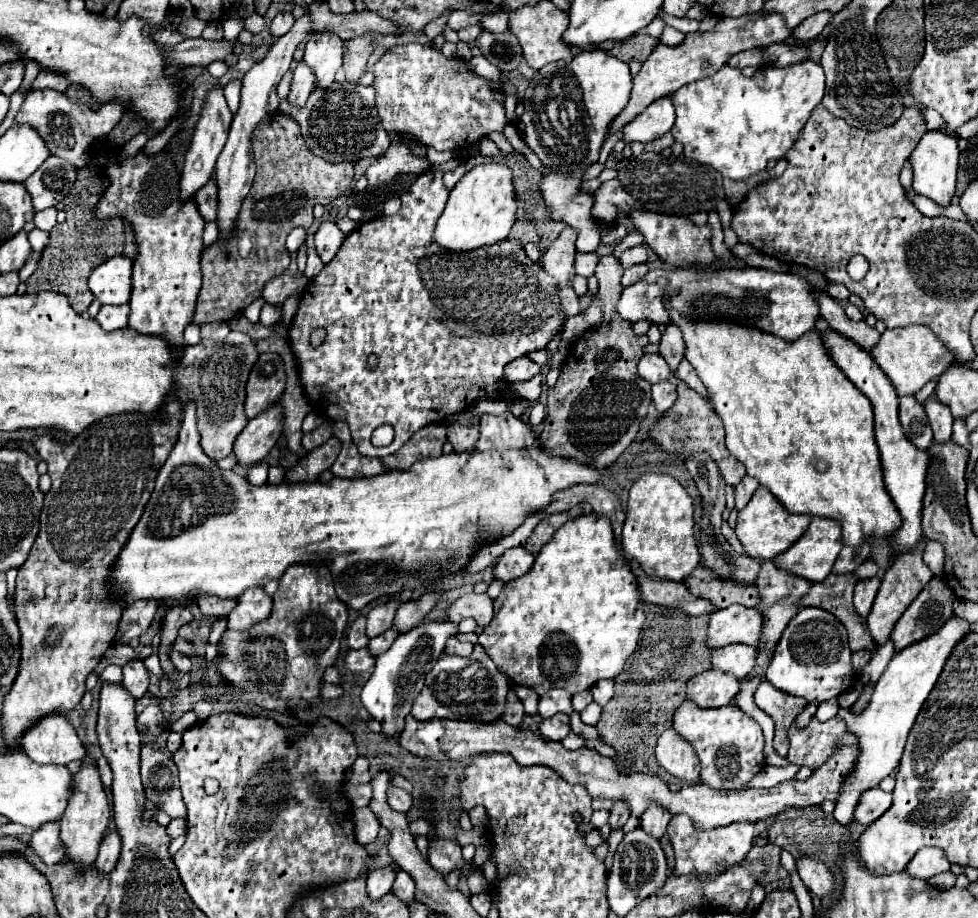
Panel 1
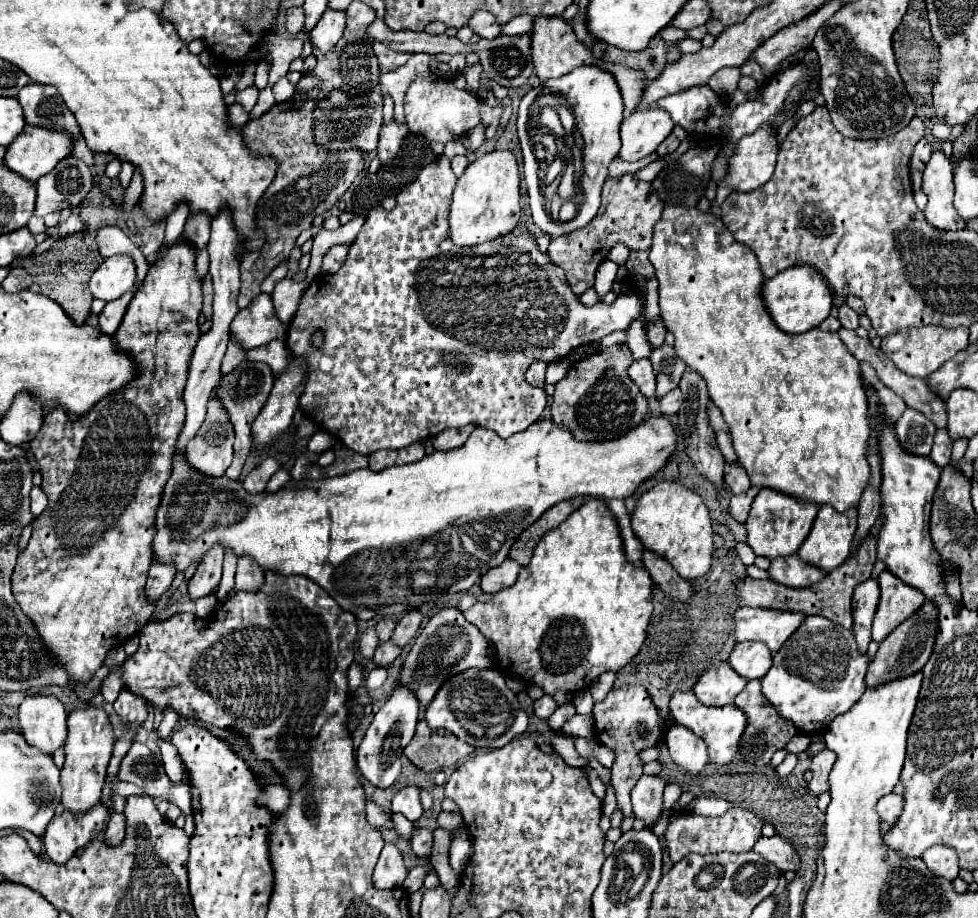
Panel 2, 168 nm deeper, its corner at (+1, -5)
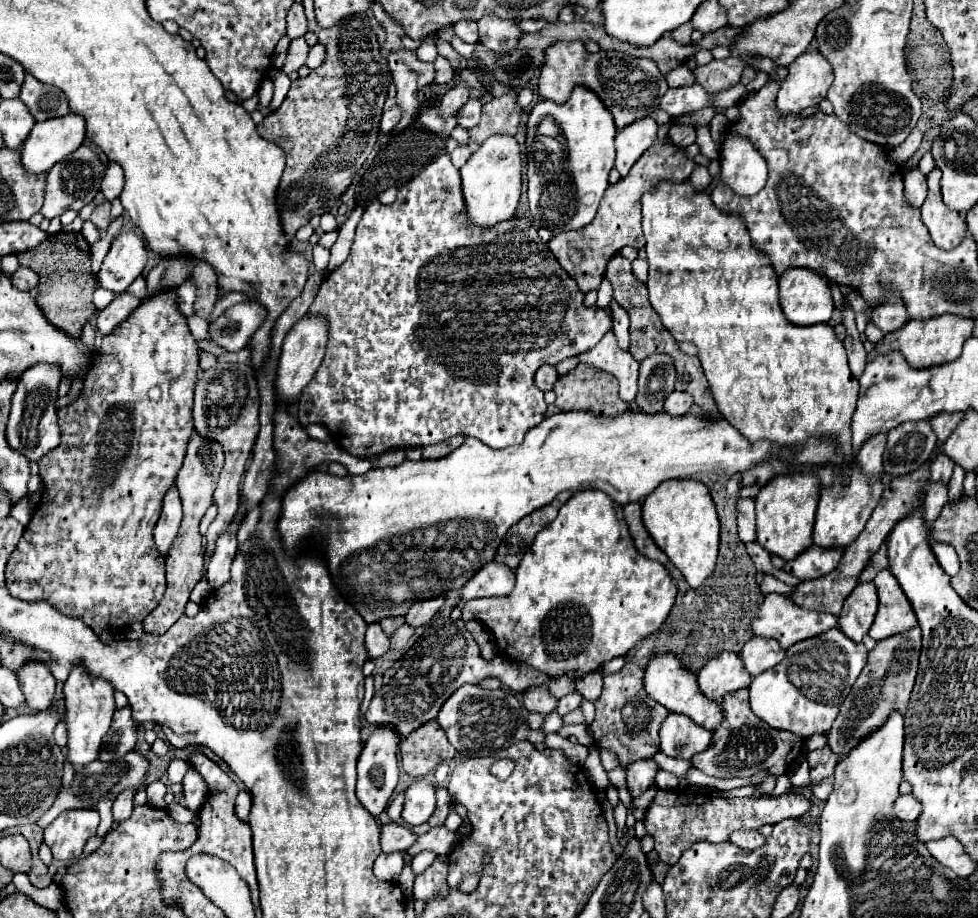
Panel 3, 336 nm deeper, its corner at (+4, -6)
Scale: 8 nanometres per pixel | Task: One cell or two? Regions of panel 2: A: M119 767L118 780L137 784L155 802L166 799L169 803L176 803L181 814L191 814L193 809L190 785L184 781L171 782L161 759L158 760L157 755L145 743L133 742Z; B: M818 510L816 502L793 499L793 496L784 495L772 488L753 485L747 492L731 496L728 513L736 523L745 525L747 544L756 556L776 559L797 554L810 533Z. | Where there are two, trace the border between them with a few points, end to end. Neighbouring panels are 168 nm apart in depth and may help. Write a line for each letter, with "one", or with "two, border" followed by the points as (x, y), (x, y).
A: one
B: two, border (761, 488), (750, 504), (748, 515), (744, 521), (745, 524)

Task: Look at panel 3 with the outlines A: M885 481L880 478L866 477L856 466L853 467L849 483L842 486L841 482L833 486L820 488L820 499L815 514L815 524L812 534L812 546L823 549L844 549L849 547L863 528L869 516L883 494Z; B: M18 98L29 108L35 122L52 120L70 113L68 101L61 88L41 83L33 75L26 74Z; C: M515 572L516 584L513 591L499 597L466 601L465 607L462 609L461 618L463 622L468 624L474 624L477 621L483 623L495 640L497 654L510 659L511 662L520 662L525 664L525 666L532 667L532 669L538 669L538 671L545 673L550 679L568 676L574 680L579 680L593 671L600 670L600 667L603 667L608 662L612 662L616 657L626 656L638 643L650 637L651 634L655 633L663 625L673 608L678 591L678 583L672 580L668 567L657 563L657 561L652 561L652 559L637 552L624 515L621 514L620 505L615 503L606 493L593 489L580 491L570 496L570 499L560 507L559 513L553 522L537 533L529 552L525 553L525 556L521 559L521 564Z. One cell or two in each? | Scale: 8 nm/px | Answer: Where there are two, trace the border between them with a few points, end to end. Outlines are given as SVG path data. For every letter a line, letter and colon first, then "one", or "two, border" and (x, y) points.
A: one
B: one
C: one

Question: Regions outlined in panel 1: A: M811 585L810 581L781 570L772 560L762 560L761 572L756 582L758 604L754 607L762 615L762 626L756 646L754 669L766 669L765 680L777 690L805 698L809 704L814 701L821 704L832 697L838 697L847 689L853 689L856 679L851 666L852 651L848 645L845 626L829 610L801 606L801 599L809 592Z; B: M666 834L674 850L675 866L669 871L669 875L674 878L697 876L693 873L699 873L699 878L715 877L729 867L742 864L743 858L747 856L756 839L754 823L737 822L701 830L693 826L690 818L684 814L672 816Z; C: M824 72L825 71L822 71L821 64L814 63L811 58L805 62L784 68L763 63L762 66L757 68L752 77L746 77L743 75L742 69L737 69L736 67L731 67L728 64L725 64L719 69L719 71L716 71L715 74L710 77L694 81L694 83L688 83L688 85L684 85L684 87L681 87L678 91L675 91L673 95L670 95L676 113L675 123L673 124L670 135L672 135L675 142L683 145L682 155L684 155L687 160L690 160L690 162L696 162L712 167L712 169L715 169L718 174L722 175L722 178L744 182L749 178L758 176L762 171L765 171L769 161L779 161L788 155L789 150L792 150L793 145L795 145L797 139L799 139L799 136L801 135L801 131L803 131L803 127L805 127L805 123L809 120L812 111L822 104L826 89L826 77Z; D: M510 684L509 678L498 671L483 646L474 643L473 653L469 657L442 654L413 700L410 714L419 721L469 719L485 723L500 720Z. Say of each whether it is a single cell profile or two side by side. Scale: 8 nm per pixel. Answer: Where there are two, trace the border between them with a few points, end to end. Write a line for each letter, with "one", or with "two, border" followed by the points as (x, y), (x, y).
A: two, border (801, 606), (782, 631), (766, 669)
B: one
C: one
D: one

